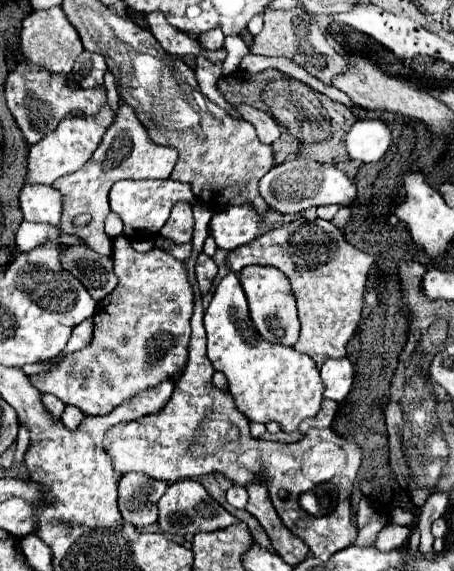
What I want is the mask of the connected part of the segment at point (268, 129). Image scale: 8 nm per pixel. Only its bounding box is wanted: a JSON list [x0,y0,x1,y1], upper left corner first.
[237,106,279,144]

